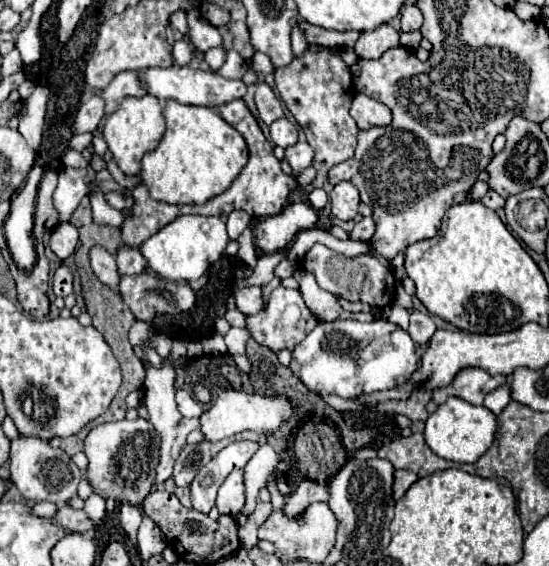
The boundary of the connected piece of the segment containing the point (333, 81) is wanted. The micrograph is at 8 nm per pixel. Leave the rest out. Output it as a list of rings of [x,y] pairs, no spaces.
[[[306,47],[302,57],[294,57],[290,65],[278,67],[274,77],[276,77],[276,89],[280,93],[280,99],[294,115],[298,125],[304,129],[306,141],[314,149],[312,165],[316,167],[318,173],[312,185],[322,187],[322,183],[328,177],[328,171],[334,165],[348,161],[356,149],[358,127],[348,113],[350,103],[356,95],[350,67],[336,53],[336,49],[324,47],[320,51],[312,51],[310,47]]]

